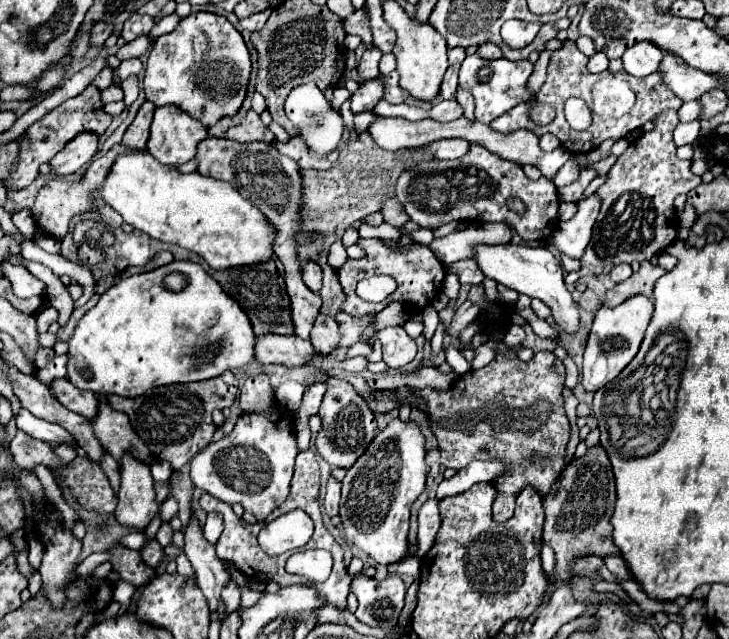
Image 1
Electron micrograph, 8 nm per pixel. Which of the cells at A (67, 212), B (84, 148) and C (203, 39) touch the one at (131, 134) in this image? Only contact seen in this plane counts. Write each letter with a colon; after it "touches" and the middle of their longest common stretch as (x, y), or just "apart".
A: touches (128, 146)
B: apart
C: touches (152, 102)

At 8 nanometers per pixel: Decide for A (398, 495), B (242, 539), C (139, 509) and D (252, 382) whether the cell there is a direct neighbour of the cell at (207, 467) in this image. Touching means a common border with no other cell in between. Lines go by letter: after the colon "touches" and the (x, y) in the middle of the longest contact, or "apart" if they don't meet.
A: apart
B: touches (217, 498)
C: apart
D: touches (259, 412)

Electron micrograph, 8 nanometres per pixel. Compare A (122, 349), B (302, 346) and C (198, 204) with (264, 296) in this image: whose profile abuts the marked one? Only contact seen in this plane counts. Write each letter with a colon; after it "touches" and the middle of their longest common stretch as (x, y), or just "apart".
A: touches (237, 304)
B: touches (276, 333)
C: touches (242, 265)

